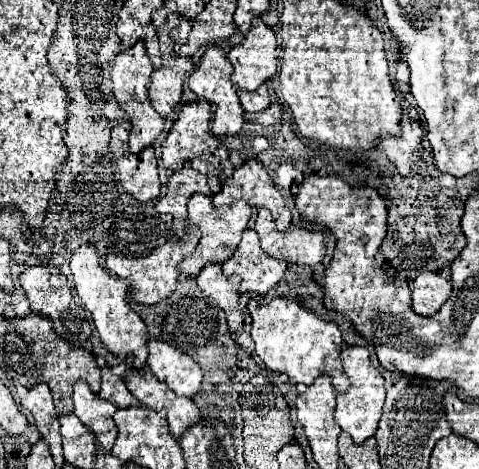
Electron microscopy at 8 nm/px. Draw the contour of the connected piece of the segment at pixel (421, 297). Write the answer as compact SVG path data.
M421 272L413 280L413 310L421 316L433 316L451 292L451 282L439 272Z

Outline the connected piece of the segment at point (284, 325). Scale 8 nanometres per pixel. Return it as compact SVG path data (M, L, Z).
M275 298L267 306L259 306L255 300L251 300L247 308L253 318L251 338L267 368L273 368L273 372L283 372L293 378L293 382L301 382L305 386L309 386L321 374L327 374L331 378L339 378L339 392L347 390L349 380L343 374L339 358L343 338L335 322L327 322L309 308L303 308L287 298Z

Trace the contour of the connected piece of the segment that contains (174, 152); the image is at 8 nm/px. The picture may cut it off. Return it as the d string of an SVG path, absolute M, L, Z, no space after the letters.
M191 102L187 104L177 122L173 124L173 128L169 130L165 142L163 142L163 154L161 154L161 160L163 160L163 166L167 170L181 170L183 162L191 162L191 166L205 174L207 176L207 184L211 188L211 192L219 192L221 186L223 186L223 180L229 178L233 174L233 166L229 162L229 152L227 148L221 144L221 140L217 136L211 134L211 128L209 128L209 118L211 118L211 108L209 108L209 102Z

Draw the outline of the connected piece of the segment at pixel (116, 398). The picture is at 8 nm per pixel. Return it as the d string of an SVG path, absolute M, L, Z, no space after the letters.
M109 366L101 368L103 374L103 382L101 382L101 392L99 396L107 402L113 402L117 408L131 408L131 406L139 406L139 402L131 396L131 392L127 390L125 382L121 380L121 376L113 374Z

